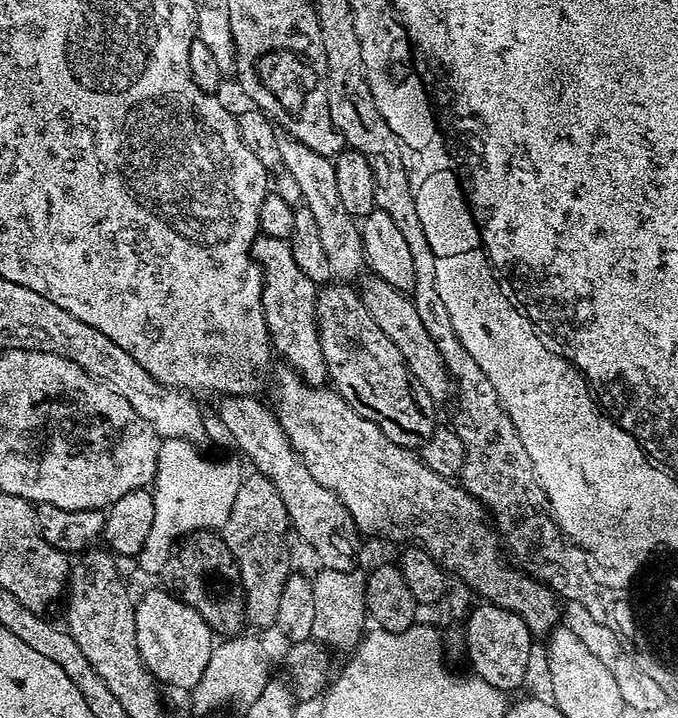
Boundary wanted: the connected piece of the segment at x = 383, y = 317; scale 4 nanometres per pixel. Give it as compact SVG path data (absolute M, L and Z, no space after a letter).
M369 275L368 281L362 287L362 299L366 310L370 310L370 318L378 322L378 327L394 346L398 346L398 354L407 362L408 369L412 371L412 379L423 391L430 394L434 402L449 399L450 396L450 377L444 369L438 348L426 334L426 326L422 326L422 318L418 318L418 310L414 306L411 295L399 292L390 282L384 281L378 276Z

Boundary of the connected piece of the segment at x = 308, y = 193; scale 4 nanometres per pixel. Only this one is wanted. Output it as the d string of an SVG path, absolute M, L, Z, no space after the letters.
M291 138L280 141L282 150L283 171L289 172L296 183L295 191L300 192L303 207L314 214L314 222L318 226L318 234L322 237L322 247L326 249L326 258L330 258L330 270L333 277L340 282L355 281L363 267L364 250L360 241L360 226L357 217L346 214L346 206L342 206L342 198L338 198L338 181L334 178L334 166L327 156L318 154L318 150L310 150L302 142Z

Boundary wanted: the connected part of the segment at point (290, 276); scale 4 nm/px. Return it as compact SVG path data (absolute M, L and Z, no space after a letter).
M257 235L252 243L252 263L260 267L262 274L262 310L266 318L266 326L270 343L277 353L284 355L283 363L292 371L297 372L304 379L305 384L323 385L328 380L328 367L322 358L322 346L318 342L318 330L316 329L316 293L317 284L306 274L302 274L298 262L294 262L294 254L289 241Z

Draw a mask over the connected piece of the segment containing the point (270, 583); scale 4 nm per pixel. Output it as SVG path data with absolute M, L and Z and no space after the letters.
M257 471L251 475L237 483L234 506L230 506L230 518L226 518L222 535L236 564L238 585L244 591L243 615L248 615L254 627L271 629L276 623L283 584L290 573L284 561L284 535L290 532L290 525L282 494L274 490L274 482Z

